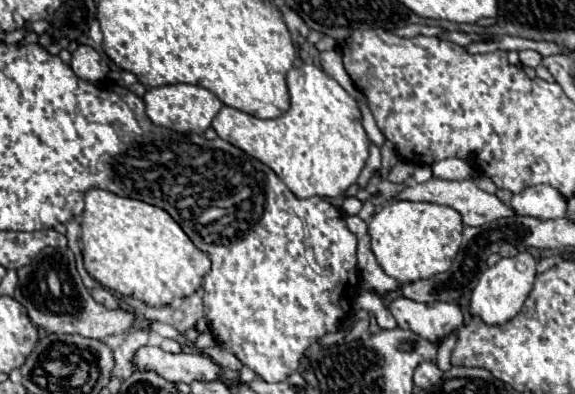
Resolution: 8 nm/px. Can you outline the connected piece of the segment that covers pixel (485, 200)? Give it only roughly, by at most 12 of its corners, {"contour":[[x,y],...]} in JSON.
{"contour":[[443,181],[405,187],[397,199],[453,207],[463,223],[479,227],[511,217],[509,205],[475,187]]}

